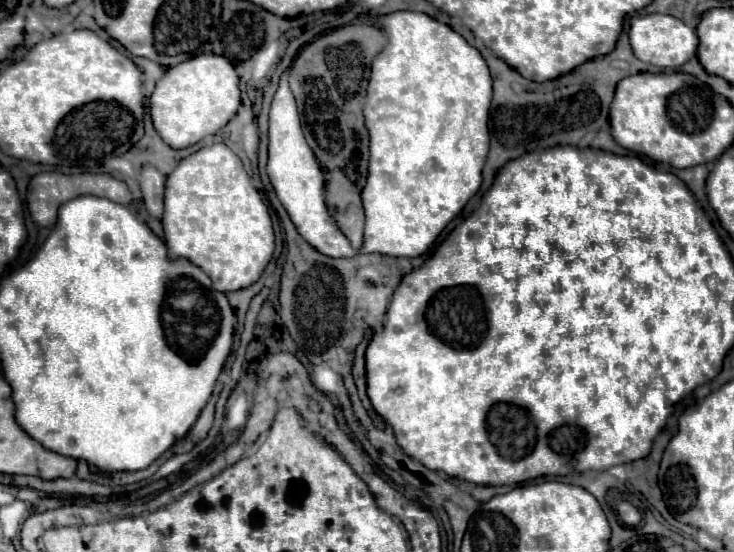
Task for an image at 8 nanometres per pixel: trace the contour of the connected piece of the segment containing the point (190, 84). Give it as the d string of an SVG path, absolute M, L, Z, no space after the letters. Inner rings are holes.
M200 54L186 62L180 62L178 66L168 68L164 78L160 78L156 82L156 90L150 96L150 116L152 116L156 132L172 148L188 148L188 146L196 144L198 140L202 140L204 136L216 134L230 122L230 118L236 114L236 110L240 106L238 82L240 82L240 78L238 78L234 66L224 56L216 56L216 54Z

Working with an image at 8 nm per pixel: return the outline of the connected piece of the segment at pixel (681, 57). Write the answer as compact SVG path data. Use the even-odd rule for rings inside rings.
M648 14L648 16L636 16L632 18L632 26L630 26L630 44L634 50L634 56L642 62L660 66L660 68L668 68L668 70L676 70L682 64L686 64L698 48L698 36L696 32L686 26L682 20L674 18L674 16L664 16L664 14Z

